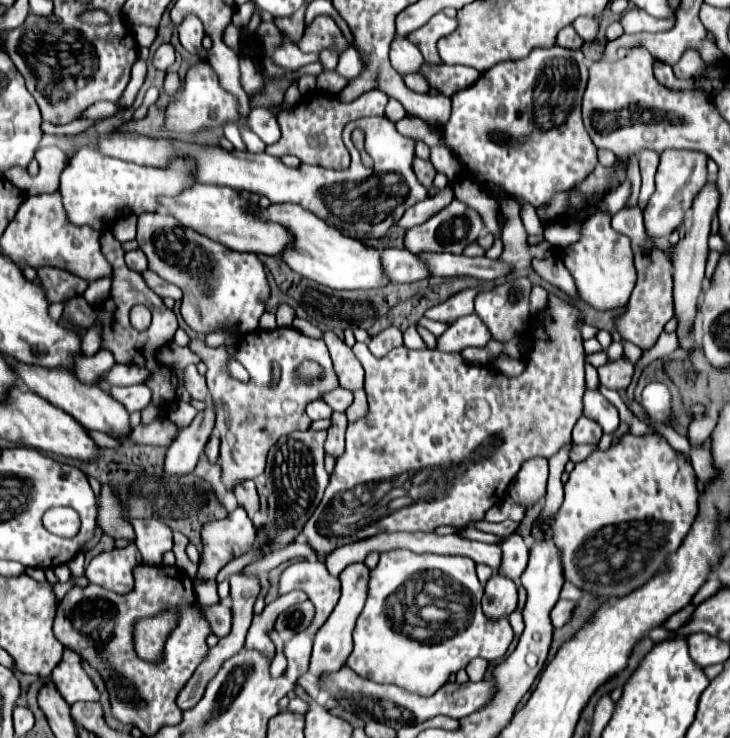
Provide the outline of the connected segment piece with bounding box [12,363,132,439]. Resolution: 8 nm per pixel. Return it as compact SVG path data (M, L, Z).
M12 363L16 367L16 373L20 375L20 381L46 399L48 403L56 405L58 409L72 415L80 425L84 425L88 431L100 431L114 439L126 439L132 431L130 427L130 415L122 403L112 399L108 393L104 393L100 387L84 387L78 379L72 379L72 375L64 375L64 371L44 371L44 367L28 367L24 363Z

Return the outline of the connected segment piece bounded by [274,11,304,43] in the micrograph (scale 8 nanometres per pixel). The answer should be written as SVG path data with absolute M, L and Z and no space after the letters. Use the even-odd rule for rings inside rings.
M300 11L300 15L294 15L294 19L274 19L274 23L292 43L298 43L304 35L304 11Z

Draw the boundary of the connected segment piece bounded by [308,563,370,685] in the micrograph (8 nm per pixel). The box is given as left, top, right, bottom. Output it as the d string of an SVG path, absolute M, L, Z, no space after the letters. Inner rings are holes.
M356 563L352 567L346 567L340 573L340 581L342 581L342 597L338 601L338 605L334 607L332 615L328 617L328 621L320 627L320 631L316 633L314 639L314 649L312 649L312 657L310 657L310 667L308 673L314 677L314 681L320 685L328 675L340 671L340 667L344 667L346 657L352 651L352 629L354 623L364 607L364 599L366 599L366 589L368 589L368 569L362 563Z

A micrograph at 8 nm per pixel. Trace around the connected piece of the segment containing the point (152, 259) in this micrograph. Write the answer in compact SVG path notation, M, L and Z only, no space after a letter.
M168 213L138 217L138 243L148 257L148 267L164 281L182 289L182 317L196 333L216 331L220 325L238 327L240 333L256 331L270 295L266 271L256 253L230 251L198 231L180 225Z

